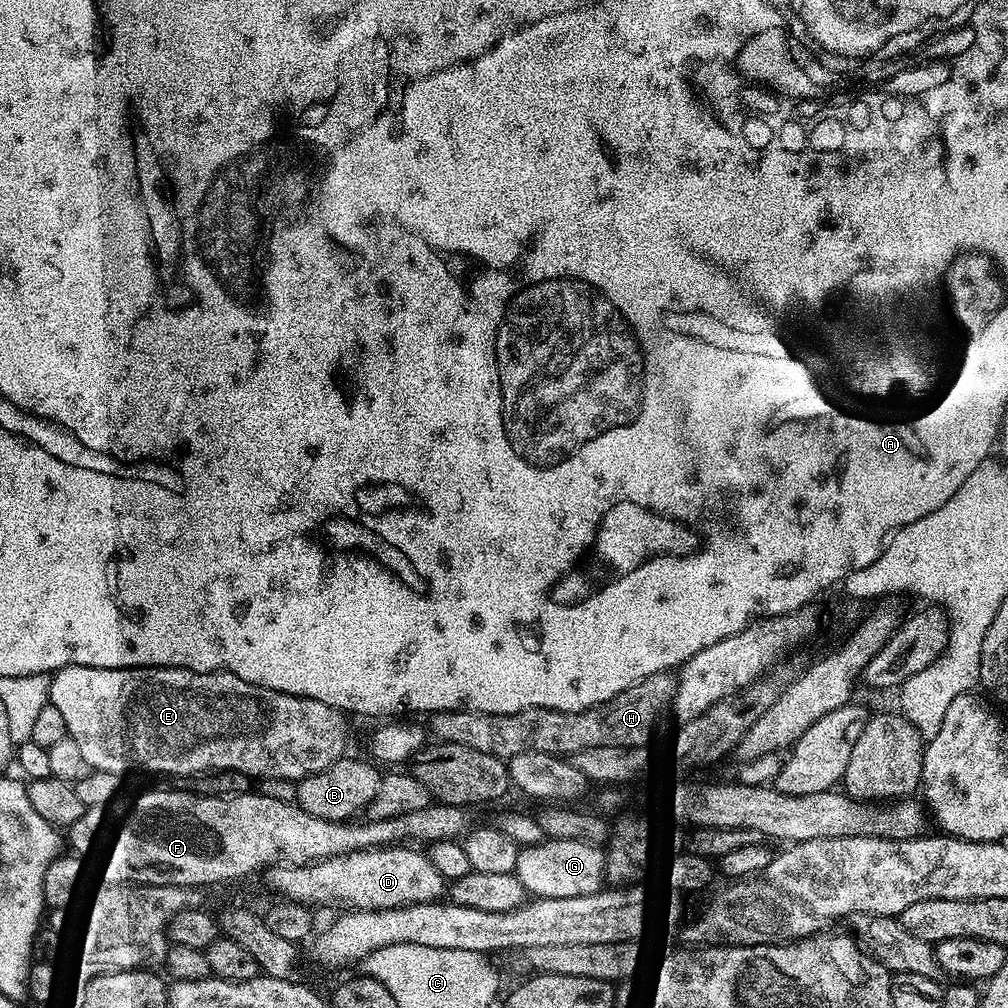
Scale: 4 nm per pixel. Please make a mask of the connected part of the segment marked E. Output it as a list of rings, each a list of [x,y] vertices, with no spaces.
[[[66,666],[51,673],[48,682],[48,702],[62,714],[62,722],[66,722],[67,739],[76,743],[76,752],[85,760],[91,771],[108,771],[124,774],[131,768],[140,772],[161,772],[164,776],[192,776],[215,774],[217,772],[241,772],[261,781],[266,779],[286,779],[299,782],[308,776],[326,770],[344,755],[344,747],[348,744],[348,720],[345,713],[334,706],[326,706],[326,702],[318,702],[314,698],[286,694],[278,690],[270,690],[262,686],[254,686],[250,682],[242,682],[234,674],[226,671],[191,672],[185,668],[91,668],[90,666]]]

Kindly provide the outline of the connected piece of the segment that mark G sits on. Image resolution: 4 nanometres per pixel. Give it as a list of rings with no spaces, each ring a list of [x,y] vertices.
[[[550,840],[536,844],[534,847],[523,847],[518,856],[515,874],[524,890],[537,899],[584,897],[586,894],[596,893],[601,889],[606,872],[605,853],[597,846],[577,840]]]

